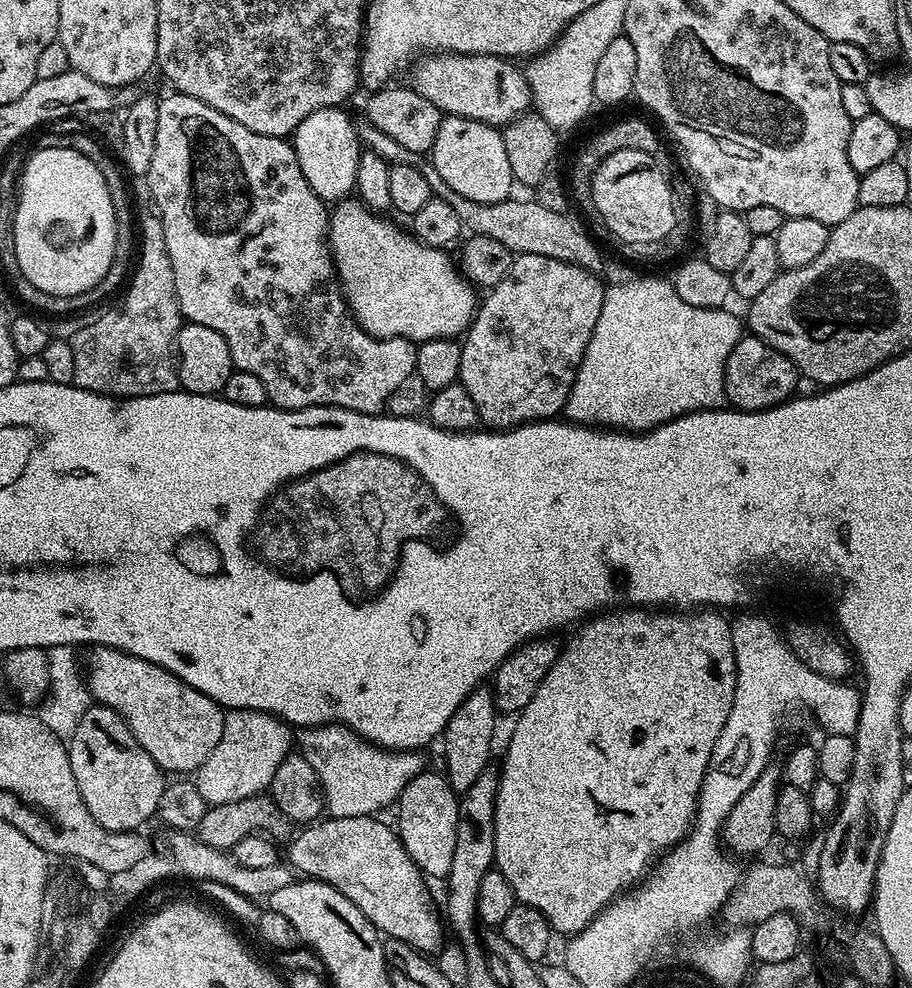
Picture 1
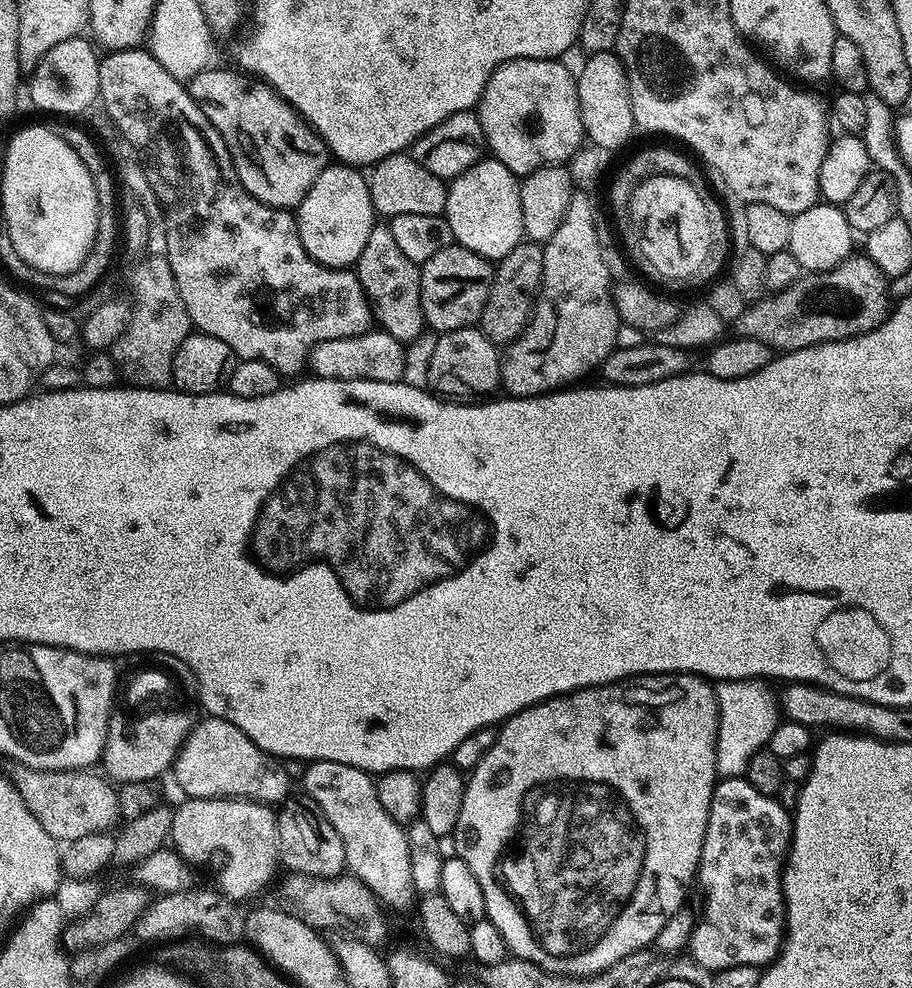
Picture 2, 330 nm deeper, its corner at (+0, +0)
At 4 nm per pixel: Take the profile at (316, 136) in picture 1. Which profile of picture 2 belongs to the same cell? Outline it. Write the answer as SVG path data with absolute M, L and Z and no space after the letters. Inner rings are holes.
M339 162L329 163L328 167L322 170L322 174L318 174L314 186L310 186L306 198L302 198L302 202L299 208L295 209L294 215L302 246L317 264L325 264L328 268L351 269L362 254L362 250L365 249L366 241L370 238L370 230L378 220L370 202L370 190L365 173Z

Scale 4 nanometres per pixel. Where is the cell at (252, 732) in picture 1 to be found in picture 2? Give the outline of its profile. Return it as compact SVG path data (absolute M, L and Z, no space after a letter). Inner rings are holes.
M188 798L183 802L185 804L180 809L175 809L170 837L181 861L189 865L204 864L211 856L221 852L224 869L220 872L219 891L235 902L245 902L258 895L275 878L276 868L281 867L277 813L269 805L254 804L251 800Z

